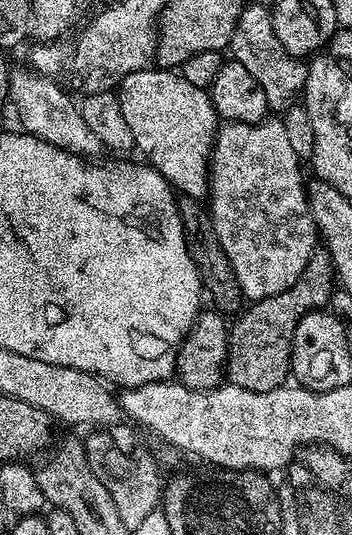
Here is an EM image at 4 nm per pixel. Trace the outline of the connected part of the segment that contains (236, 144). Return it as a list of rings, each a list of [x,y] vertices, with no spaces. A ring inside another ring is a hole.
[[[281,119],[257,124],[229,121],[215,133],[209,156],[209,216],[243,297],[249,301],[289,289],[316,251],[318,233],[301,167]]]

